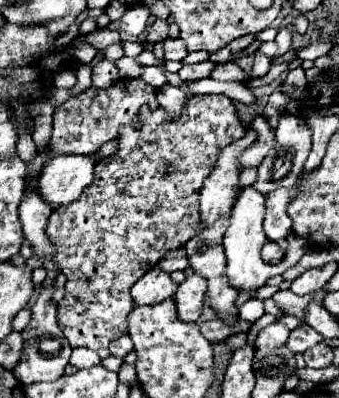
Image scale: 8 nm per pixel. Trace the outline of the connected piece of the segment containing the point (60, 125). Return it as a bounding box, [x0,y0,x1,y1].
[50,79,158,157]

